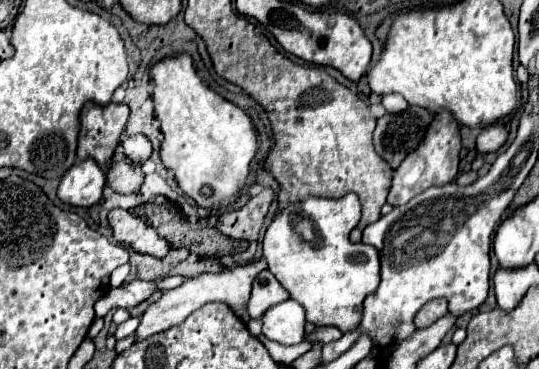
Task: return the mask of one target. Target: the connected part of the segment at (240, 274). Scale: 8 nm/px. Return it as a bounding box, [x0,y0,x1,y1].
[134,261,266,341]

